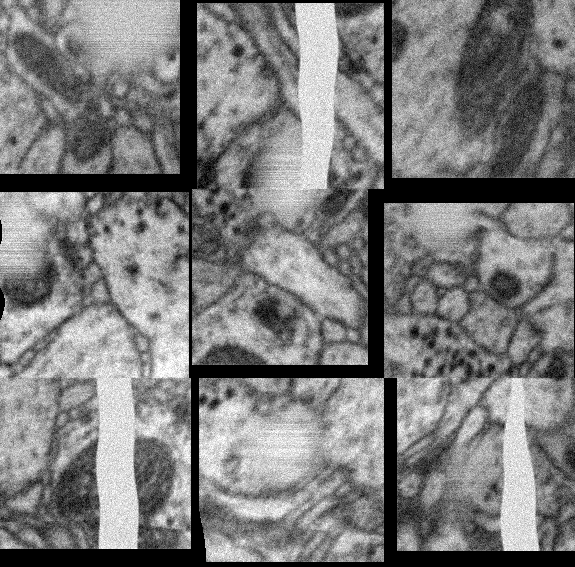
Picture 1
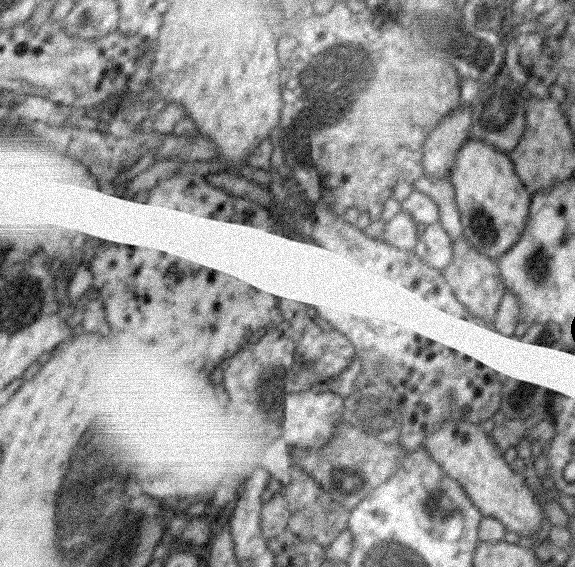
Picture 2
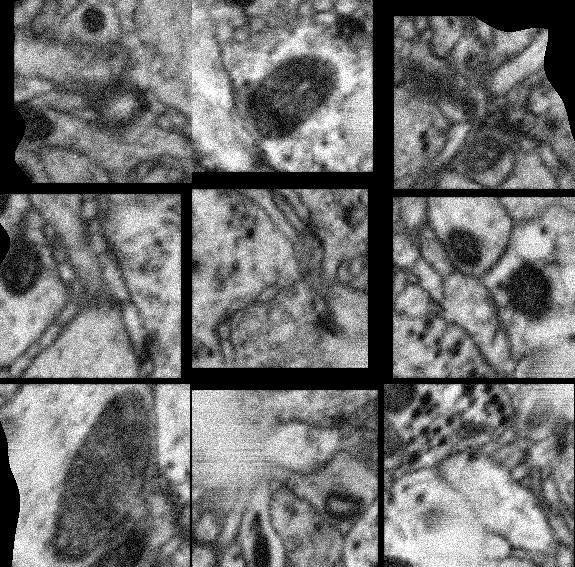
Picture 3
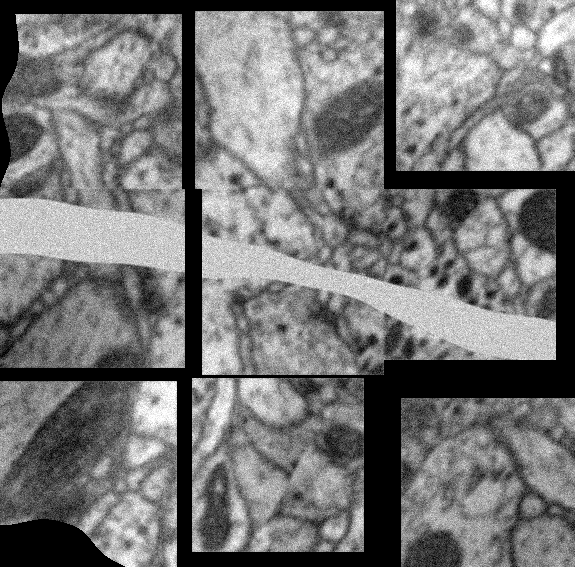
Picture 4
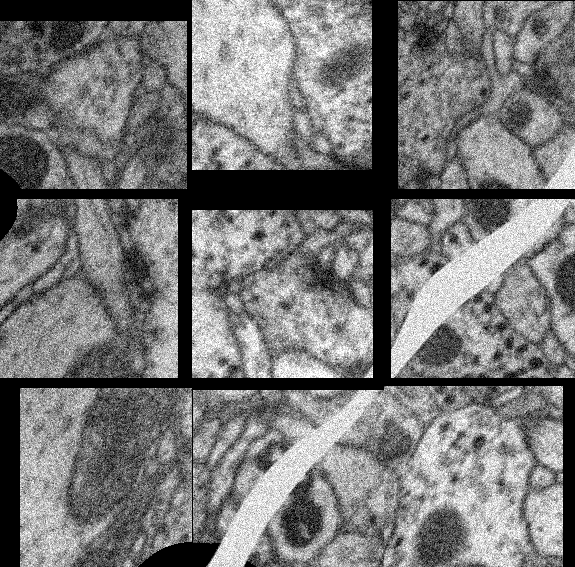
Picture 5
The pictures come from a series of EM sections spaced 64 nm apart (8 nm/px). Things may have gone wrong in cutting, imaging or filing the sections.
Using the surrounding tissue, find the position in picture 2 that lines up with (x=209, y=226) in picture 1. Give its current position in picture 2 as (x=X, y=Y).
(x=389, y=395)

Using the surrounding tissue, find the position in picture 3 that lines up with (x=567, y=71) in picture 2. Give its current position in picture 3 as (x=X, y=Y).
(x=550, y=123)

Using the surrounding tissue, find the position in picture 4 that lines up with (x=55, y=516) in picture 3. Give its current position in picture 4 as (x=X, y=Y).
(x=17, y=462)

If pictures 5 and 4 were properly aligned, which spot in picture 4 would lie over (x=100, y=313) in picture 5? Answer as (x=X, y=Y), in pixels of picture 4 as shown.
(x=115, y=329)

